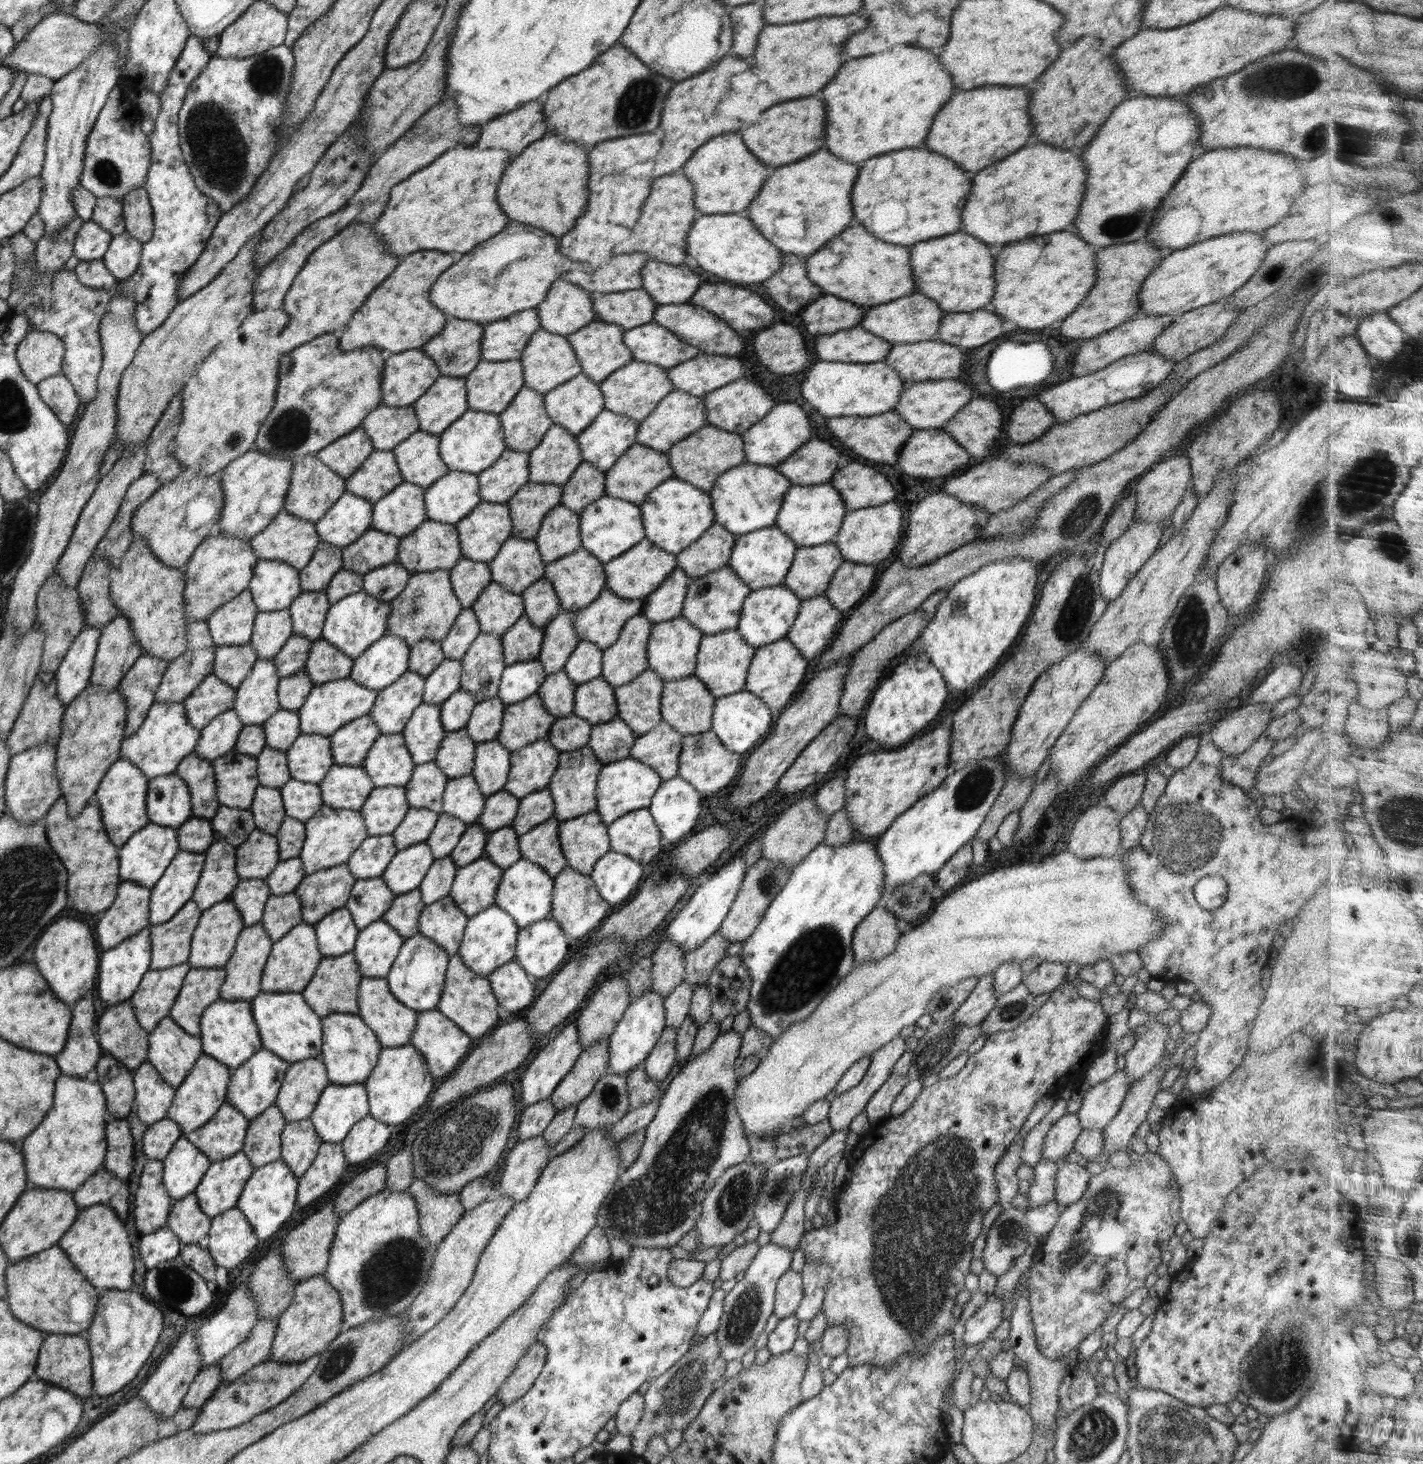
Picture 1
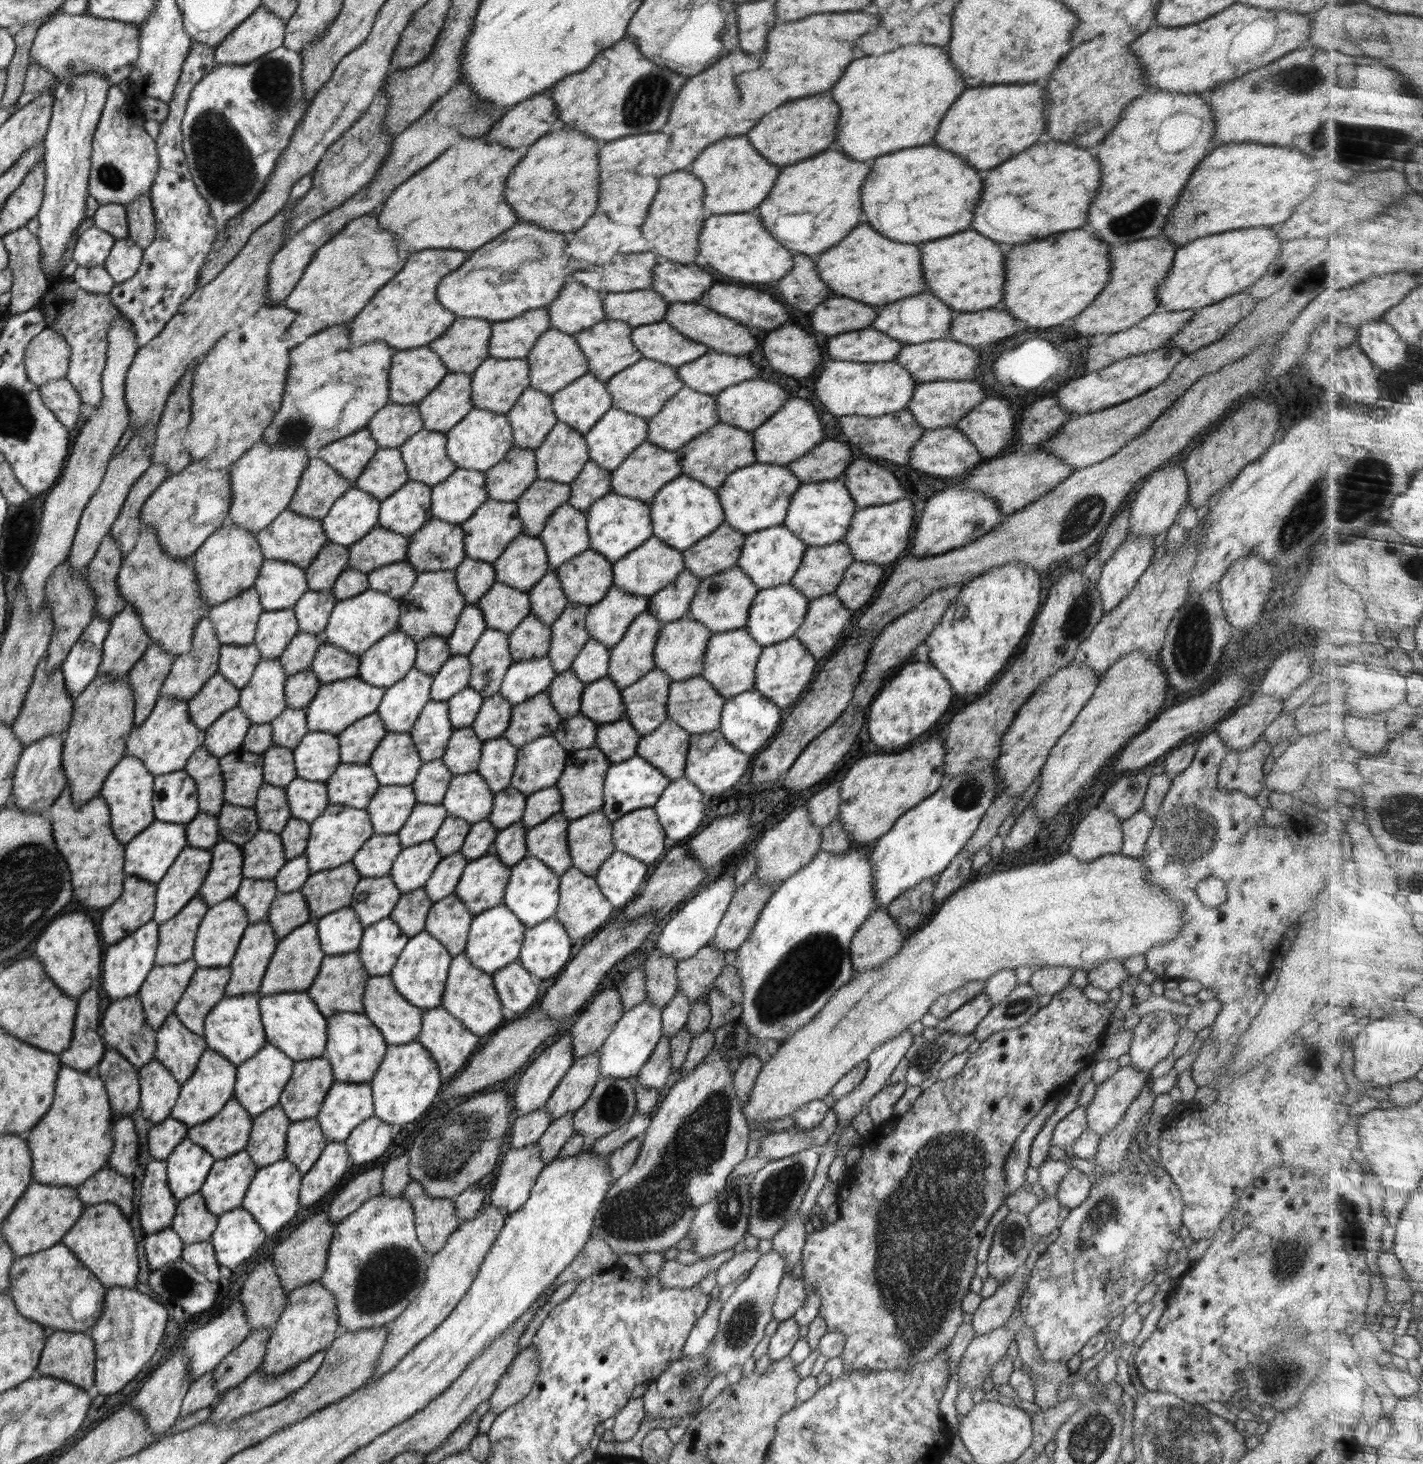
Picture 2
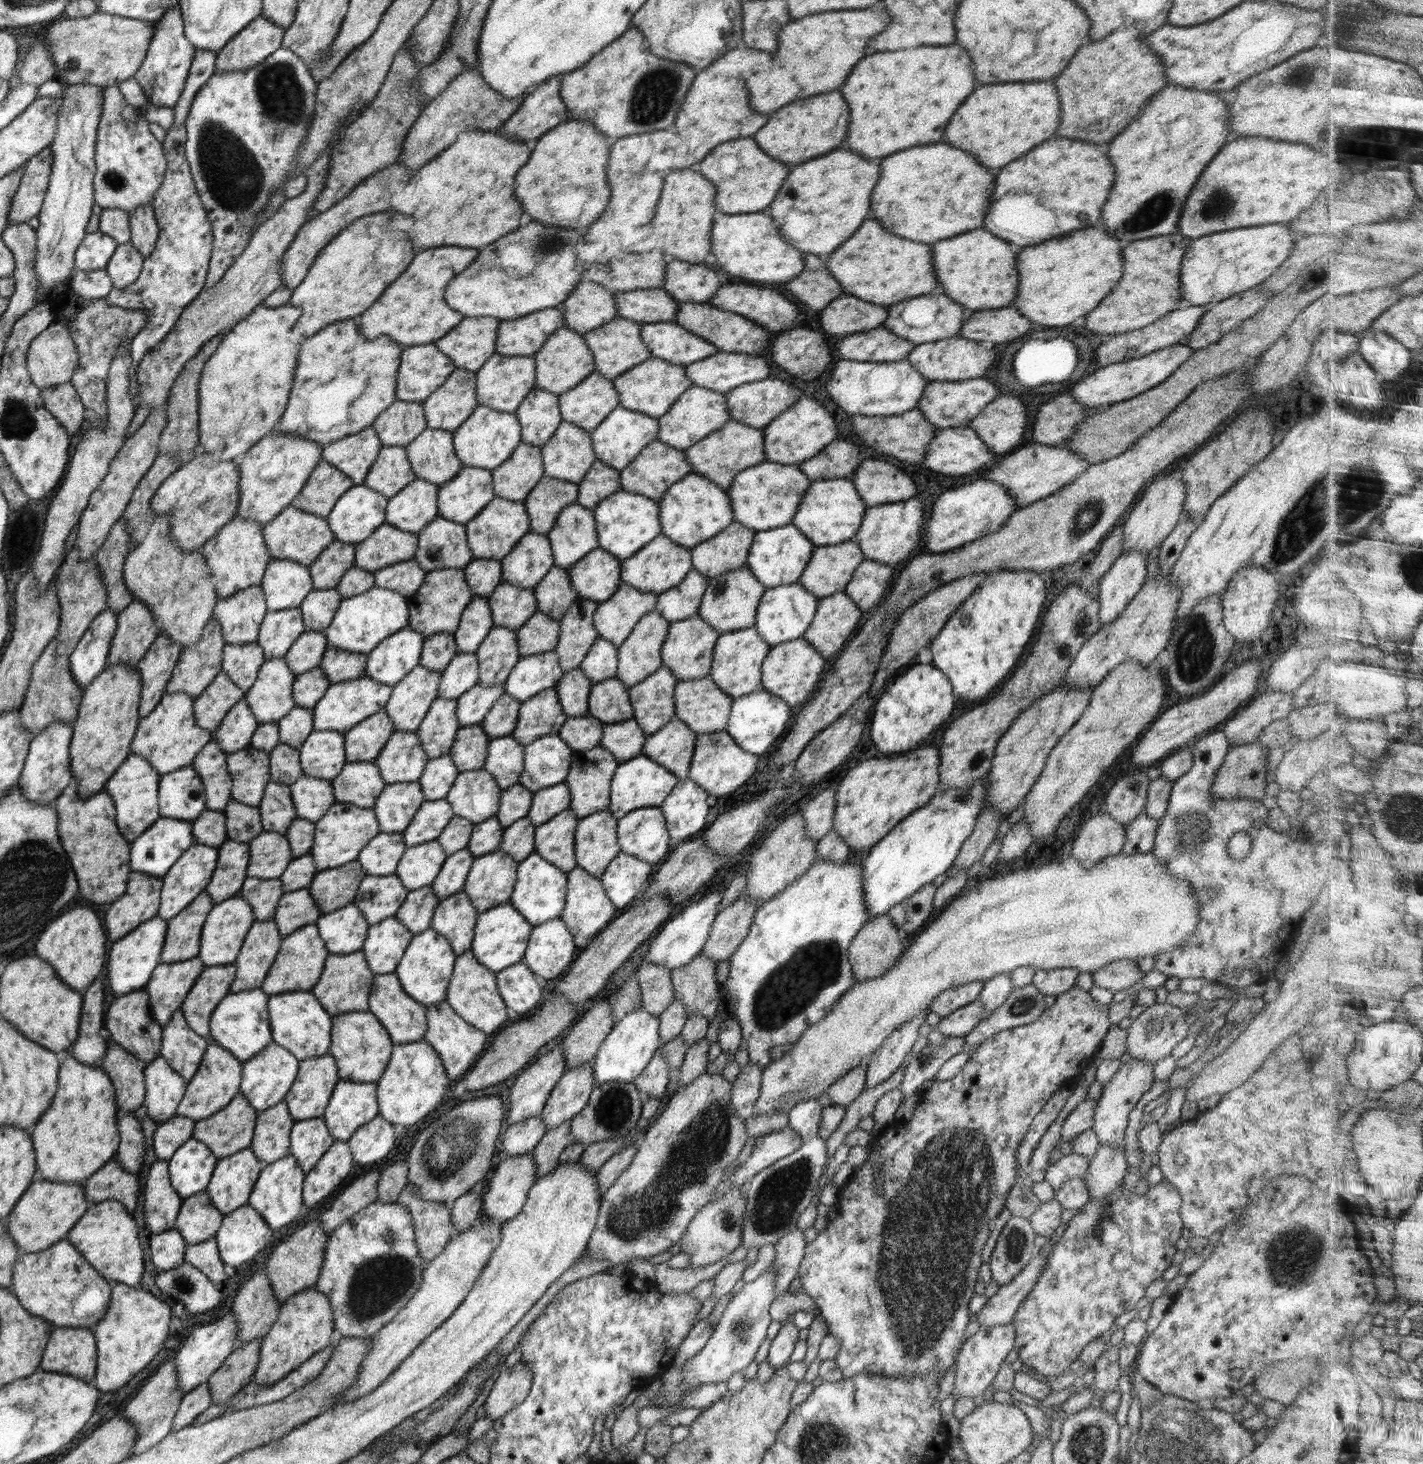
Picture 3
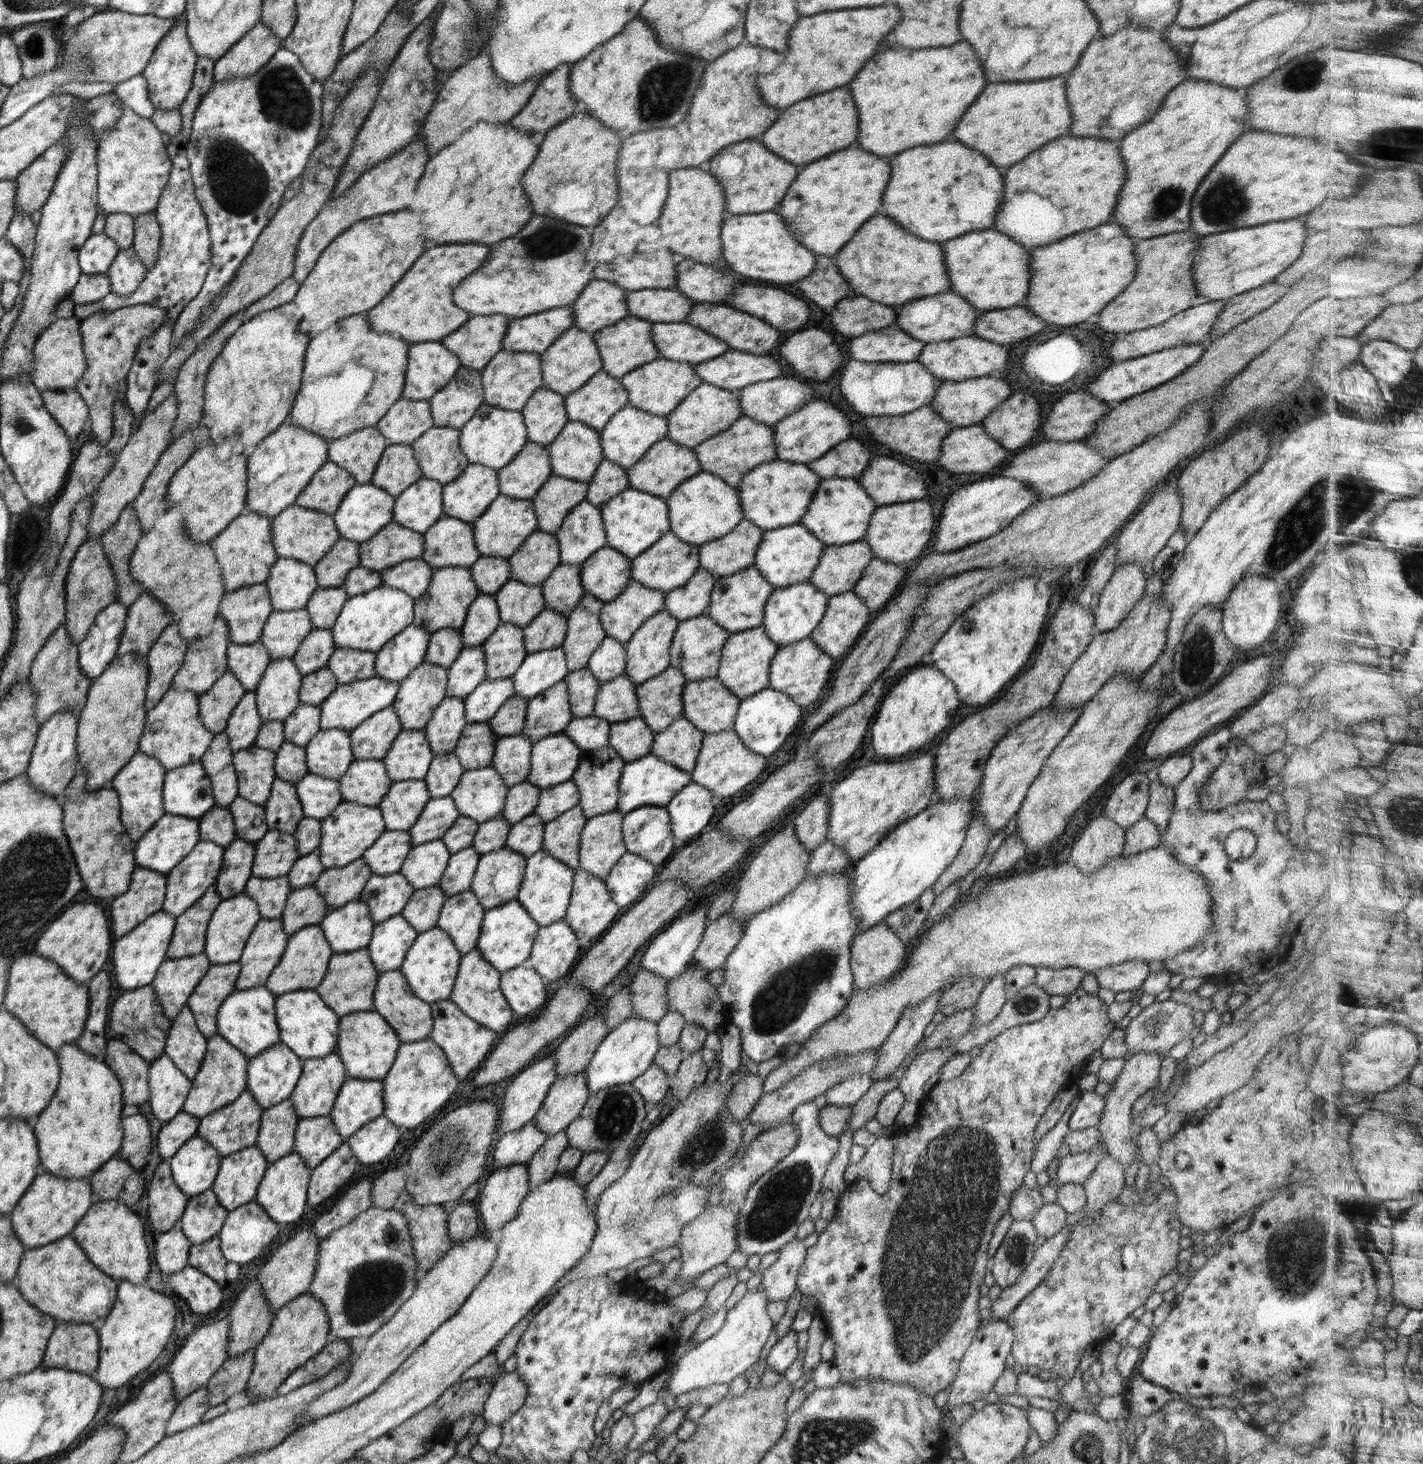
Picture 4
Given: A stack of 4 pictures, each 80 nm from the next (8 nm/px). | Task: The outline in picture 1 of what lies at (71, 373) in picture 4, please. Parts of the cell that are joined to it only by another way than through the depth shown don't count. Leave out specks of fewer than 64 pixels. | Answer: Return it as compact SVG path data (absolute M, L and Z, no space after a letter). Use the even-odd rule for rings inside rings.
M32 331L17 346L17 361L24 376L34 384L63 370L65 346L51 332Z

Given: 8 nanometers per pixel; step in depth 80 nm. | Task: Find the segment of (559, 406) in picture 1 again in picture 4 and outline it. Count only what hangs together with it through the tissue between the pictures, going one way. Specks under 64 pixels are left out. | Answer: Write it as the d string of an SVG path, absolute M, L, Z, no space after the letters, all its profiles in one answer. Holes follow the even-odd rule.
M600 369L586 384L564 397L569 421L581 421L598 431L620 410L629 404L628 391L619 379Z

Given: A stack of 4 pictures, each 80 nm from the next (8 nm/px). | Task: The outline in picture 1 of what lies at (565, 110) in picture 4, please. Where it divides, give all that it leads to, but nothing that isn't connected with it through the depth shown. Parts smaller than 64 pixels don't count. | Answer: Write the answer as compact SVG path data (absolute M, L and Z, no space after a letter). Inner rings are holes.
M542 98L536 99L484 123L475 145L479 148L504 149L510 156L515 156L531 142L548 134L547 130Z

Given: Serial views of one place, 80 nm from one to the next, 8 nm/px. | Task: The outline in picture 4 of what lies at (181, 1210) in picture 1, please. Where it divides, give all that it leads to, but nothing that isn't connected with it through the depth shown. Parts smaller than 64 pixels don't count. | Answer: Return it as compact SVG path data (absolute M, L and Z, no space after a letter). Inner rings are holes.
M212 1189L195 1194L179 1220L182 1233L192 1245L202 1244L219 1234L228 1213Z

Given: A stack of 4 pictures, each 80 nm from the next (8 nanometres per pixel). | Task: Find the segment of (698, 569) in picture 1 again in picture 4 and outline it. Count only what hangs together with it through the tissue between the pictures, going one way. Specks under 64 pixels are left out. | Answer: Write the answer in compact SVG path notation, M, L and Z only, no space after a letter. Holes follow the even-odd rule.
M743 520L722 538L700 545L700 566L713 575L726 576L743 571L756 560L764 530Z

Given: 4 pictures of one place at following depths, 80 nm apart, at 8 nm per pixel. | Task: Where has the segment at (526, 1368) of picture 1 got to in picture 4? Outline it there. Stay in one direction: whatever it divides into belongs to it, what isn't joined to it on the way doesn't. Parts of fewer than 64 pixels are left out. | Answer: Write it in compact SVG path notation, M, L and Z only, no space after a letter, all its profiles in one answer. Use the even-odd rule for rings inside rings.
M518 1371L503 1372L483 1406L486 1424L501 1425L524 1404L528 1391Z

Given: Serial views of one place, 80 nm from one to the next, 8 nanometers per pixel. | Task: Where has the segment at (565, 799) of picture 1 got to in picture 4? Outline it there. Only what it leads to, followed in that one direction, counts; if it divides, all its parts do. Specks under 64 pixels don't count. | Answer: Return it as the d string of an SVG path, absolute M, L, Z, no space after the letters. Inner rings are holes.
M610 745L587 751L585 756L580 758L580 764L577 765L571 779L580 793L577 805L584 812L586 818L592 818L600 813L616 811L617 782L620 780L625 764L624 760L616 754Z

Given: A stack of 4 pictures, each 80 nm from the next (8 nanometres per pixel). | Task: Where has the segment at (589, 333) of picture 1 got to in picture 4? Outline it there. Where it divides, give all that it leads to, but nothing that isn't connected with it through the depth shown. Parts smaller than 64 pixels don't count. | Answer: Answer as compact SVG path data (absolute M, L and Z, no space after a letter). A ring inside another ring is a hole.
M626 315L616 324L591 333L591 337L594 339L600 353L600 358L602 359L601 369L605 370L608 376L621 379L632 369L660 357L656 345L652 342L651 326L652 322L648 320L644 320L638 316Z

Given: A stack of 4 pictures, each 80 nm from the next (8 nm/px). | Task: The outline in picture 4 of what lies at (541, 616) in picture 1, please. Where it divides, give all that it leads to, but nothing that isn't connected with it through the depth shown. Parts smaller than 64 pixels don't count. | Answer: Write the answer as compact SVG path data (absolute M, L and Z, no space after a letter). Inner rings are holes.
M560 564L541 583L546 609L569 615L586 592L580 578L580 564Z

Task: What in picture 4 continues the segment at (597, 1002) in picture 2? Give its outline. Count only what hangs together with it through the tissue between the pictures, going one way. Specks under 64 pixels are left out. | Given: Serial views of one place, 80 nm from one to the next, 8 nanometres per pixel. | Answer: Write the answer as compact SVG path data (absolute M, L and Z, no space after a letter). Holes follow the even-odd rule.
M599 1013L579 1026L576 1025L569 1032L568 1038L556 1048L553 1056L557 1078L584 1072L596 1049L609 1034L603 1016Z

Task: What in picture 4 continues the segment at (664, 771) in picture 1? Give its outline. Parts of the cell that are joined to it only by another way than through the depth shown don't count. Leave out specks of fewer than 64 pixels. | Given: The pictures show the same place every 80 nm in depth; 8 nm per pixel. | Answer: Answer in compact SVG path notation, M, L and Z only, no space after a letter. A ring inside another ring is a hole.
M682 716L662 732L655 733L650 753L682 772L691 774L698 762L704 735Z

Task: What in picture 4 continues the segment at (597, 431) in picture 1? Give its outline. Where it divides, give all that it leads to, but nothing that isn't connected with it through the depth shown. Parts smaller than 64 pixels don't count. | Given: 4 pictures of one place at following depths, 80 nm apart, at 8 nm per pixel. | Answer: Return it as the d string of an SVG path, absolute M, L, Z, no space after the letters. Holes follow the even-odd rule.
M629 404L623 406L599 431L600 446L604 458L618 464L624 469L631 467L655 442L662 440L667 435L668 423L666 416L649 414L646 410L634 408Z

